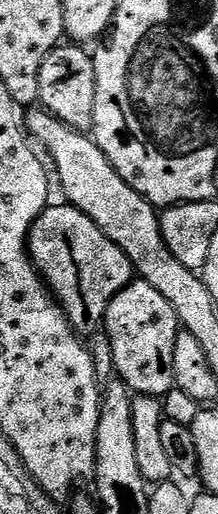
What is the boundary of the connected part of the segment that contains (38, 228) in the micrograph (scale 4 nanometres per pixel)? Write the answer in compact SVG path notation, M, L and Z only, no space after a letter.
M71 205L63 206L45 207L34 221L28 235L28 255L77 335L91 337L101 330L110 301L132 282L134 272L126 253L86 213Z

